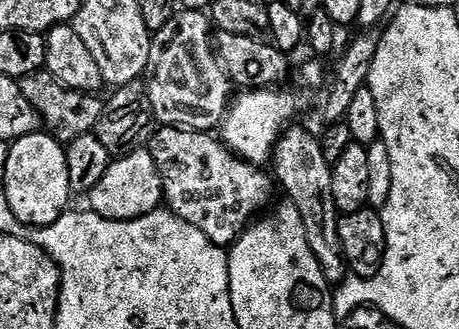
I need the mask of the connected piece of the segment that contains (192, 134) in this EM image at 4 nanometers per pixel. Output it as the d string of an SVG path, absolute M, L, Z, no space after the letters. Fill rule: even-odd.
M172 127L156 131L157 134L152 134L151 152L161 176L163 201L169 212L199 227L199 231L218 247L232 246L254 218L270 208L273 189L275 193L274 178L262 166L252 165L237 156L212 132Z

